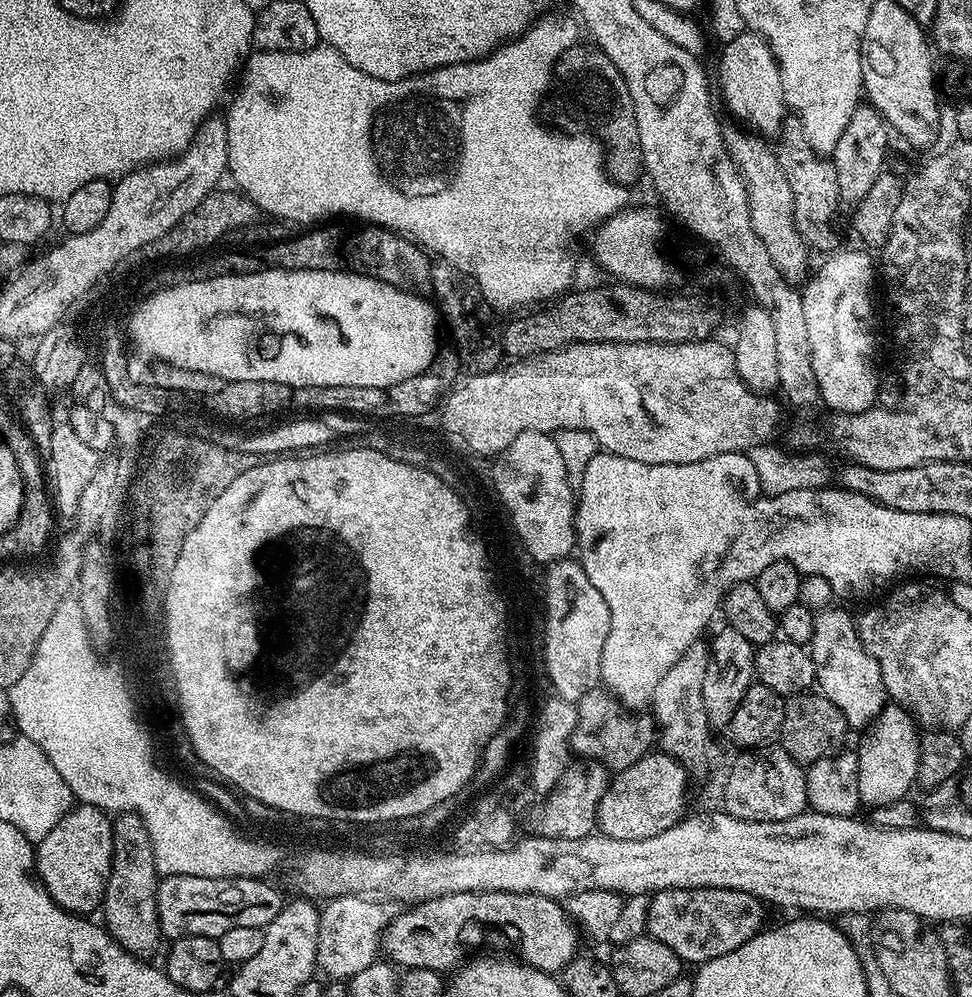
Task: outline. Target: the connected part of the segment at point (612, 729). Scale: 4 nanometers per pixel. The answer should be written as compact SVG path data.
M607 690L587 692L574 705L577 710L577 726L572 735L576 737L576 745L571 747L571 751L575 755L597 760L609 768L609 773L619 774L653 751L658 740L658 724L651 715L631 716L624 712L628 711L625 705Z

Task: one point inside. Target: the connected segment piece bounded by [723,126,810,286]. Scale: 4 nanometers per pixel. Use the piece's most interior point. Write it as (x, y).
(771, 205)

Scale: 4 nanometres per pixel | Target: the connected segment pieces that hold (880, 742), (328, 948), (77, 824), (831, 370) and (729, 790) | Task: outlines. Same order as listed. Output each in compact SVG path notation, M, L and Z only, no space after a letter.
M889 703L881 712L876 723L871 725L863 733L860 745L854 748L856 761L858 762L858 794L860 795L861 805L869 809L878 806L886 806L890 802L898 802L909 795L908 792L916 784L916 775L918 774L918 754L920 753L920 738L922 732L915 720L908 715L905 708L900 705Z
M355 894L336 896L323 905L320 914L317 967L334 980L349 980L373 964L379 953L383 934L396 915L391 901Z
M77 803L35 845L35 875L50 898L73 914L92 914L104 903L106 882L112 861L112 820L109 813L92 805Z
M837 250L825 259L828 261L817 270L816 280L809 279L803 285L802 297L822 404L833 408L836 414L855 414L866 412L877 403L877 392L882 385L876 373L876 312L872 309L874 260L864 250L844 251Z
M772 742L739 754L741 756L731 761L728 770L723 811L750 822L782 822L802 814L808 808L805 769L797 760L790 758L783 746Z

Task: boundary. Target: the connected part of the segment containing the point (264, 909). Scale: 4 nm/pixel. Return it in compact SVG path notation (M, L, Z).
M165 876L159 881L156 889L156 908L160 911L160 930L169 941L183 936L210 936L219 938L226 930L234 930L234 926L258 926L267 929L270 921L284 907L285 897L280 897L276 888L268 885L264 878L251 876L233 876L231 878L202 878L201 876Z

